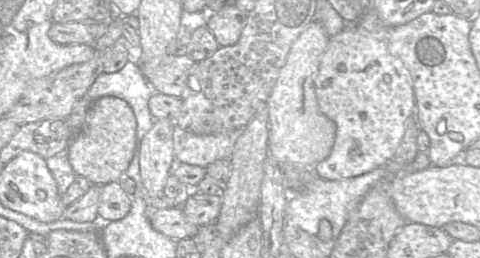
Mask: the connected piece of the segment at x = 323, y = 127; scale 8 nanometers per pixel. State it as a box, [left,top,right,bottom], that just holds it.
[266,20,336,170]

